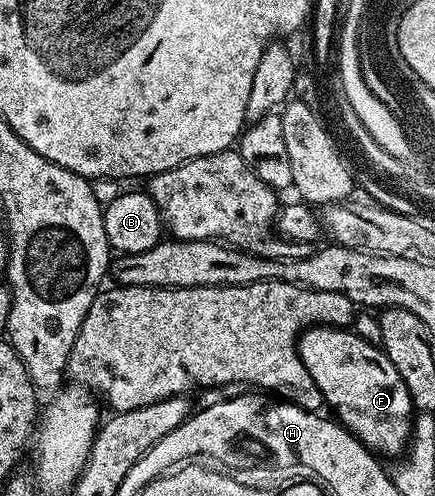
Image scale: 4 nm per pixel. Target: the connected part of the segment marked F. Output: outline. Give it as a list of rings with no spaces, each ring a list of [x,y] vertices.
[[[316,325],[299,337],[299,358],[305,363],[305,371],[313,375],[324,402],[335,408],[334,416],[361,444],[390,459],[406,450],[413,428],[411,393],[380,346],[365,343],[347,327]]]

